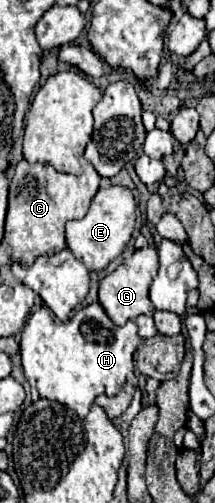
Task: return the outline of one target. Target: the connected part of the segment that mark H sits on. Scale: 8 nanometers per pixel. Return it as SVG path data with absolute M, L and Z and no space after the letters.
M99 302L81 308L81 312L75 312L67 322L57 320L47 306L41 306L37 312L31 314L29 322L23 328L21 362L23 362L23 372L25 372L27 382L33 388L37 388L41 398L55 400L55 402L75 410L83 418L83 416L87 416L91 404L95 402L95 398L99 394L117 396L121 392L121 388L127 380L127 374L133 372L133 354L139 344L141 344L141 338L137 334L137 324L127 322L123 328L115 326Z

